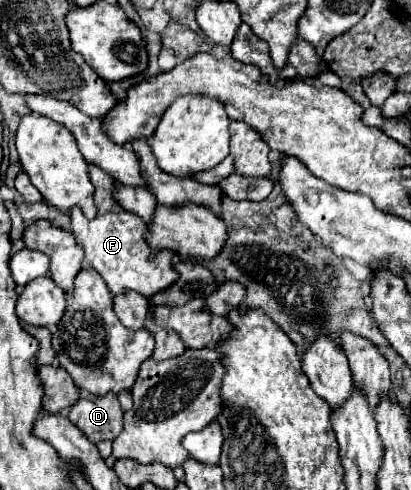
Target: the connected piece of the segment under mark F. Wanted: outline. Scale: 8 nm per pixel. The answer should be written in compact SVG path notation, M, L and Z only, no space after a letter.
M96 164L90 166L90 180L96 188L94 192L94 204L96 204L96 218L88 220L80 208L70 210L70 222L72 222L72 234L76 242L86 252L86 262L104 278L112 294L120 294L126 290L136 290L142 296L150 298L152 294L166 290L172 282L176 282L178 274L172 270L172 250L160 250L156 256L154 250L146 242L146 224L136 214L124 210L116 200L114 194L118 190L116 178L112 178L108 172L100 170Z

